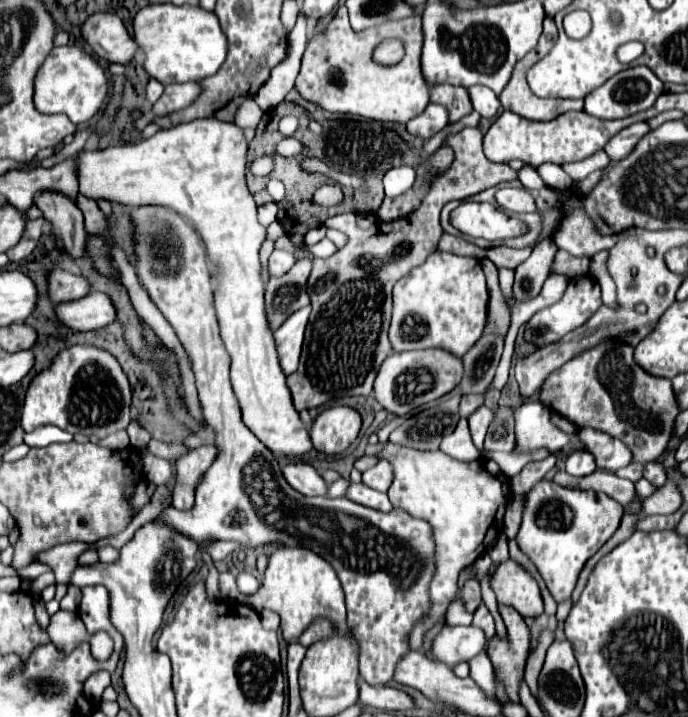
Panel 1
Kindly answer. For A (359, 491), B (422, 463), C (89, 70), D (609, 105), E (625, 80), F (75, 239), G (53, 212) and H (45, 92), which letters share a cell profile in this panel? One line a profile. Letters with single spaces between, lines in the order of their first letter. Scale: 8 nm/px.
A
B
C H
D E
F G

